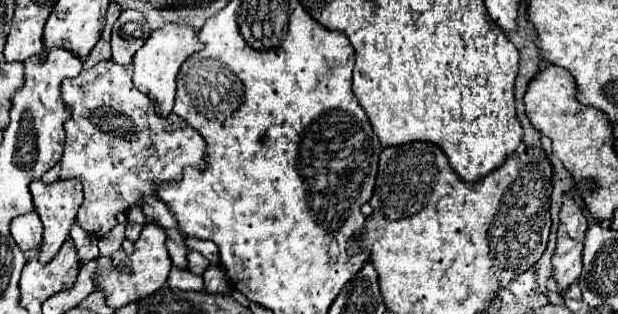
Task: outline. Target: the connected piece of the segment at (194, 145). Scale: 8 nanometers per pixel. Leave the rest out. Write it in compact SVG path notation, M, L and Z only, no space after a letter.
M102 60L94 68L82 70L76 78L66 78L62 84L62 100L72 108L72 118L64 124L66 140L60 160L60 178L82 180L84 202L78 208L78 222L92 236L108 236L116 226L116 214L142 206L144 196L156 198L158 184L164 180L178 182L184 166L206 168L206 140L174 112L168 116L158 116L150 96L134 86L132 70L132 64L120 66L114 60Z

